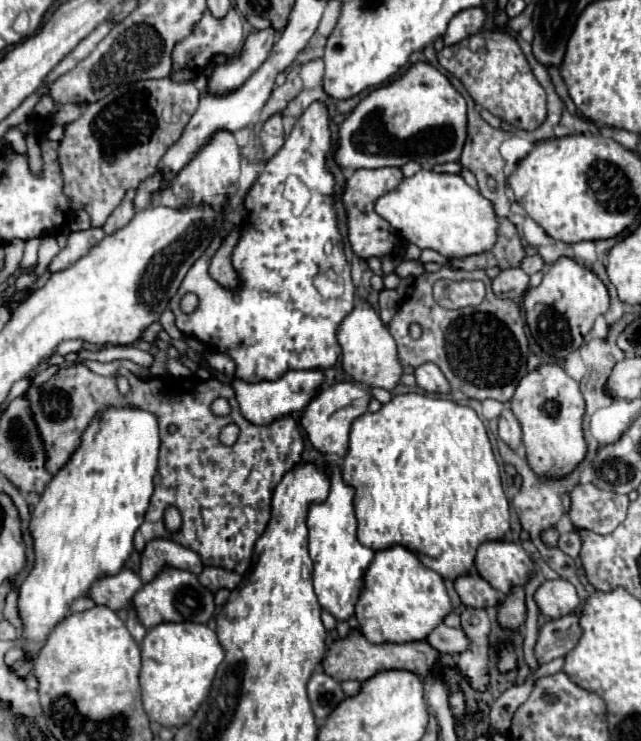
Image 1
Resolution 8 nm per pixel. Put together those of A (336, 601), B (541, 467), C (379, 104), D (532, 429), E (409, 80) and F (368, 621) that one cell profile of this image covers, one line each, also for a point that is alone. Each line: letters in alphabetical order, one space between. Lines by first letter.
A
B D
C E
F

